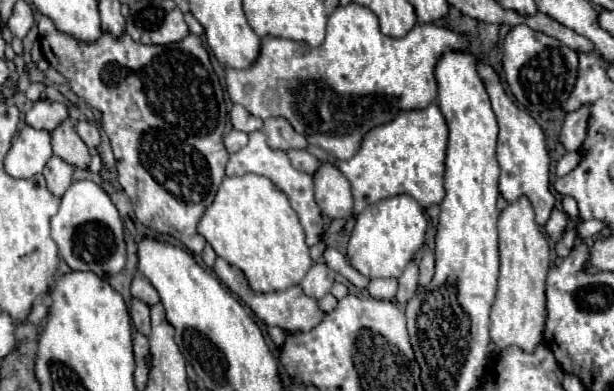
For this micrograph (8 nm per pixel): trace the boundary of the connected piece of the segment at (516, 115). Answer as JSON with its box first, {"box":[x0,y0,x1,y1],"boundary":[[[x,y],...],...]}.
{"box":[477,60,555,226],"boundary":[[[477,60],[477,72],[487,88],[493,112],[499,122],[499,140],[497,140],[497,162],[501,166],[499,176],[499,192],[507,202],[515,202],[521,194],[525,194],[533,208],[535,208],[535,220],[539,226],[543,226],[549,220],[549,214],[553,210],[555,198],[549,190],[549,154],[545,148],[545,134],[541,126],[523,110],[519,110],[513,100],[505,94],[497,72],[493,66],[489,66],[485,60]]]}

